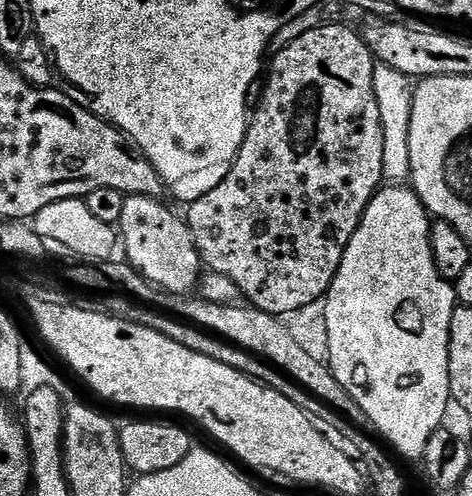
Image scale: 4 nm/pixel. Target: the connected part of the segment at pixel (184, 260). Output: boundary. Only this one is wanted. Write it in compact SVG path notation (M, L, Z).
M137 194L126 197L122 220L118 227L129 266L146 276L155 286L171 294L192 294L199 287L202 277L200 253L188 230L187 221L163 206L160 198L147 198Z

